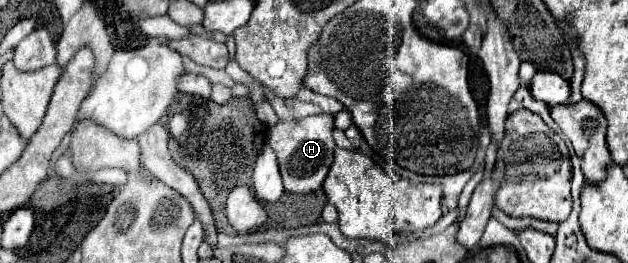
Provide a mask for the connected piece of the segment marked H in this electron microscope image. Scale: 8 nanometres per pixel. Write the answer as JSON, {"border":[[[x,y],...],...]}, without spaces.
{"border":[[[320,113],[320,115],[310,115],[298,121],[278,121],[270,131],[268,131],[268,145],[274,149],[278,157],[278,167],[280,175],[284,181],[284,189],[294,195],[302,193],[312,193],[322,187],[328,169],[334,161],[334,139],[332,139],[332,129],[334,129],[334,115],[332,113]]]}

